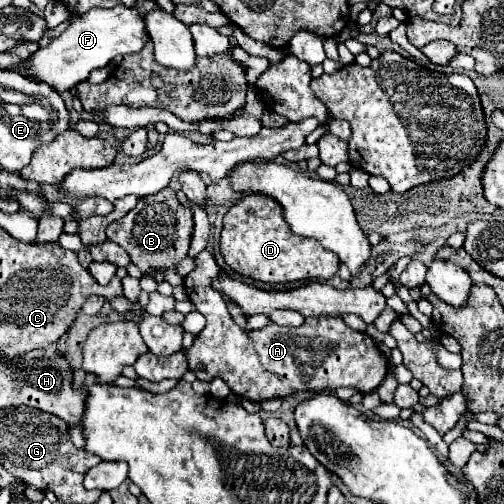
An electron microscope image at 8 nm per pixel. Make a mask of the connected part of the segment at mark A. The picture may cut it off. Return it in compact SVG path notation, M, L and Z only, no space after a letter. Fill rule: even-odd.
M202 250L196 256L196 268L184 278L188 298L206 318L204 330L196 336L192 348L186 350L188 366L198 380L210 382L222 376L234 394L252 402L264 402L276 396L286 398L296 392L336 390L340 386L354 386L366 394L380 386L388 372L388 362L366 332L352 330L340 318L312 320L298 328L268 324L256 332L244 332L230 318L220 292L212 292L210 282L218 272L220 268L214 256Z

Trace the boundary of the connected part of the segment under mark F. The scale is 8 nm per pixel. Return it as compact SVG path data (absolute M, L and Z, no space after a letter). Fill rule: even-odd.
M92 8L82 16L72 16L68 28L60 38L54 38L48 46L40 48L26 62L22 62L20 74L44 82L62 94L66 90L72 90L78 82L88 80L92 70L108 66L118 54L126 56L140 52L146 42L148 32L144 32L144 18L136 12L136 8Z

